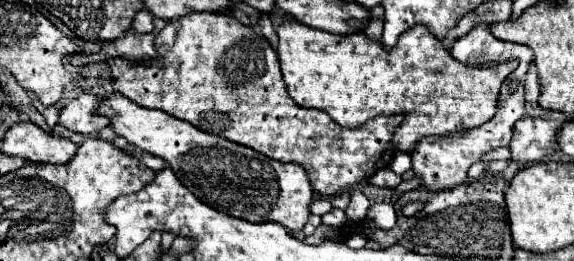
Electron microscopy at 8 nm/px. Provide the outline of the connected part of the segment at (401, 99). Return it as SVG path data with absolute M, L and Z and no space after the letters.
M283 21L277 29L279 35L279 63L283 71L283 79L287 83L289 95L301 107L315 107L331 115L343 127L361 127L373 115L405 115L403 122L396 128L393 144L397 151L409 153L415 143L427 135L447 135L461 129L473 129L483 125L483 121L495 115L497 93L507 79L507 75L519 65L519 61L507 61L495 67L469 67L451 57L449 49L431 35L425 25L415 25L399 35L395 47L385 49L381 41L373 41L363 31L351 35L331 35L321 29L313 29L309 25L301 25L299 21Z

